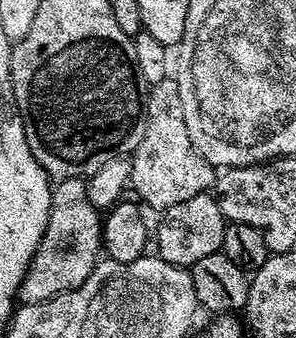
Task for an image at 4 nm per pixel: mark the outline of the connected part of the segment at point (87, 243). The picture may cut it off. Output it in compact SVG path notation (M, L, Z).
M80 177L63 179L51 189L51 207L43 239L31 259L21 280L19 301L21 305L34 305L50 301L55 295L63 295L83 283L96 267L103 253L101 240L102 214L87 199L87 187Z

